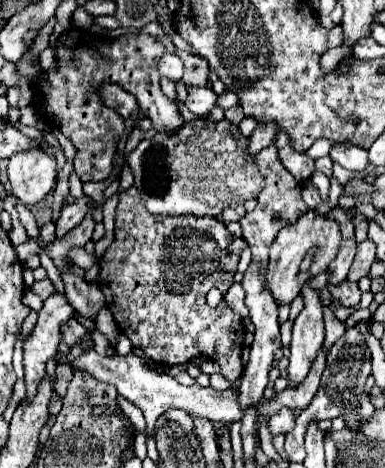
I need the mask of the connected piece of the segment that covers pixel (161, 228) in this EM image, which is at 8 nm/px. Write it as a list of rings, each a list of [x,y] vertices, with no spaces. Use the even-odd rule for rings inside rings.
[[[132,186],[120,192],[120,202],[116,206],[116,238],[102,256],[98,288],[106,298],[106,306],[114,314],[120,330],[130,338],[134,348],[144,350],[150,354],[154,362],[164,366],[186,364],[196,356],[212,358],[220,364],[220,374],[230,382],[238,380],[242,374],[242,344],[244,344],[244,326],[242,318],[234,314],[228,304],[222,300],[218,308],[210,308],[206,304],[206,294],[210,288],[218,288],[222,296],[234,282],[236,266],[240,254],[230,254],[232,234],[226,230],[222,222],[216,218],[196,218],[184,214],[180,218],[164,216],[154,218],[148,214],[144,200],[140,200],[138,190]]]

